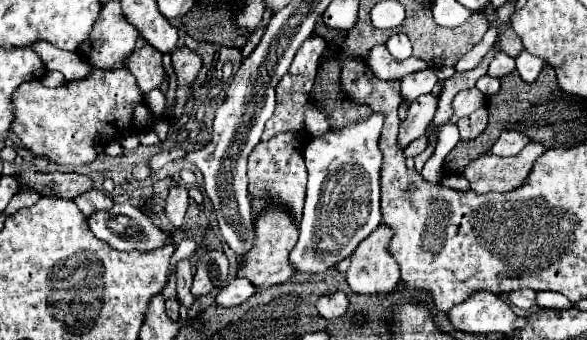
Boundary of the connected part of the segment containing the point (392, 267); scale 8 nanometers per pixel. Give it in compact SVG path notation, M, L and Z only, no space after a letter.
M381 223L351 255L347 283L353 293L391 293L399 283L399 263L389 253L389 243L395 233Z

